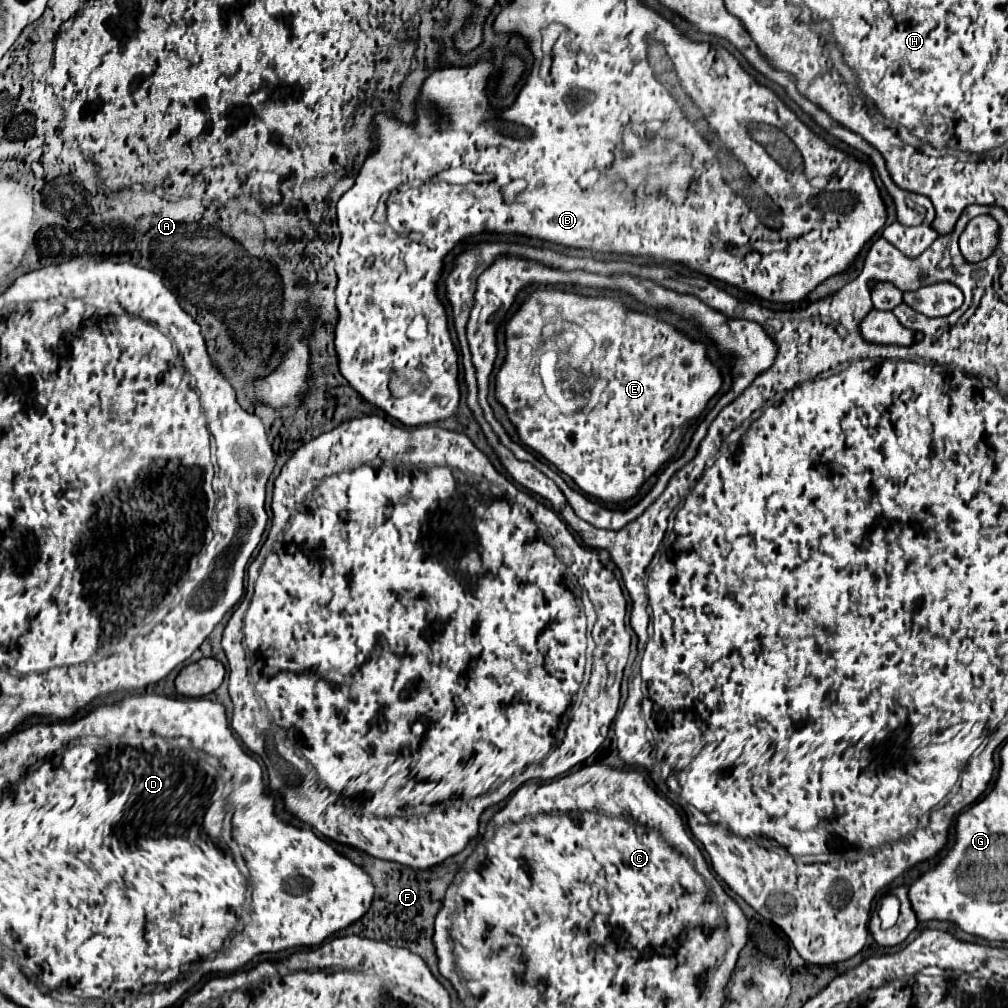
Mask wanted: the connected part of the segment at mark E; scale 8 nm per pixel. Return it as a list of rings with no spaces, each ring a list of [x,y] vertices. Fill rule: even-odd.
[[[550,288],[536,290],[536,292],[530,294],[530,298],[520,306],[520,310],[518,310],[518,312],[510,318],[510,322],[506,324],[506,346],[508,346],[508,356],[506,356],[506,362],[504,362],[504,366],[500,368],[500,372],[498,372],[498,376],[496,376],[496,398],[498,398],[498,402],[506,408],[510,422],[518,428],[518,434],[520,434],[522,442],[524,442],[526,446],[530,446],[532,450],[540,452],[540,454],[542,454],[550,464],[554,464],[560,472],[568,474],[568,476],[578,484],[580,490],[584,490],[586,494],[596,496],[596,498],[600,498],[600,500],[606,500],[606,502],[624,502],[624,500],[632,498],[632,496],[638,492],[638,488],[644,484],[644,480],[646,480],[648,476],[652,476],[652,474],[660,468],[660,464],[664,464],[664,462],[674,454],[676,446],[668,444],[668,438],[670,438],[678,428],[690,426],[690,424],[704,412],[708,400],[710,400],[710,398],[720,390],[720,386],[722,386],[722,376],[720,376],[718,368],[716,368],[712,362],[708,362],[708,358],[706,358],[706,346],[704,346],[702,342],[692,342],[688,336],[676,332],[666,320],[662,320],[662,318],[658,318],[658,316],[634,314],[632,310],[628,310],[628,308],[624,306],[622,297],[618,294],[589,297],[564,294],[562,290],[550,290]],[[550,308],[554,308],[554,312],[560,312],[560,308],[574,308],[574,322],[576,322],[576,324],[582,324],[582,326],[590,332],[590,336],[594,338],[594,350],[592,350],[592,354],[588,356],[588,360],[594,364],[598,376],[604,378],[608,384],[606,384],[606,388],[602,390],[600,402],[598,402],[590,412],[578,412],[578,414],[572,414],[572,416],[562,416],[562,414],[558,412],[558,408],[550,402],[550,398],[546,398],[546,392],[544,392],[544,386],[542,386],[542,382],[540,382],[536,364],[538,364],[538,358],[544,354],[544,342],[542,342],[542,338],[540,338],[540,330],[542,330],[542,326],[546,324],[548,316],[554,314],[554,312],[550,312]]]

